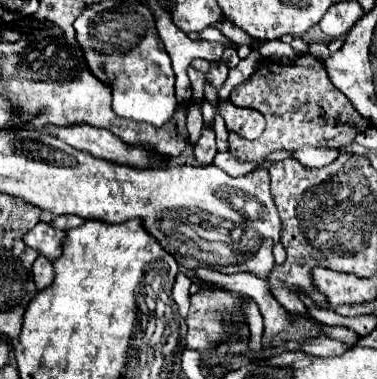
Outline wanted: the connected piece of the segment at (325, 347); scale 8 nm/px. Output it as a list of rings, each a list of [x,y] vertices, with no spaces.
[[[311,338],[311,340],[305,340],[305,344],[301,346],[303,352],[313,354],[313,356],[341,356],[349,348],[351,344],[345,344],[333,338]]]

